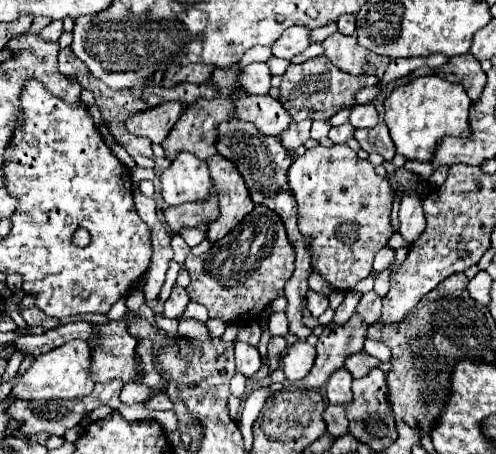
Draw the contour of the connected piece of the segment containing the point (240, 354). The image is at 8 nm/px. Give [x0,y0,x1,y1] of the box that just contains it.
[236,342,262,378]

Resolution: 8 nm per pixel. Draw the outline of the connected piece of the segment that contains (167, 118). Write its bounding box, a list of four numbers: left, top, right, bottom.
[126,102,180,144]

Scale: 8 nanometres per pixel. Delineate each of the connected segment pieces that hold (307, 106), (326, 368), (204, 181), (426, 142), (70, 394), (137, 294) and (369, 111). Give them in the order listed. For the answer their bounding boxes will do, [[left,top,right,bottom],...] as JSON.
[[280,54,378,122],[304,314,368,388],[160,152,212,206],[384,76,472,162],[12,340,94,400],[126,289,145,314],[348,104,378,128]]

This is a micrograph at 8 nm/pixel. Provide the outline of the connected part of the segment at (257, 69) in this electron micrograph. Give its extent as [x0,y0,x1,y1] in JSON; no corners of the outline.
[240,62,270,94]

